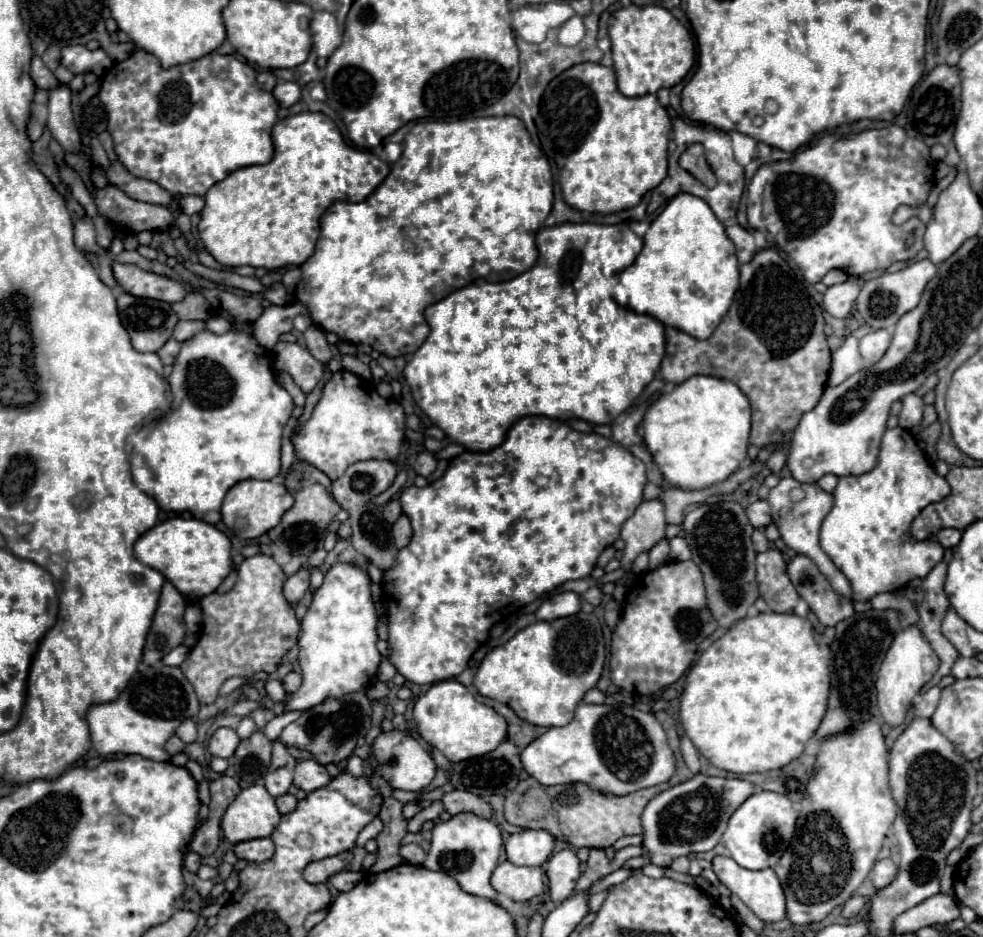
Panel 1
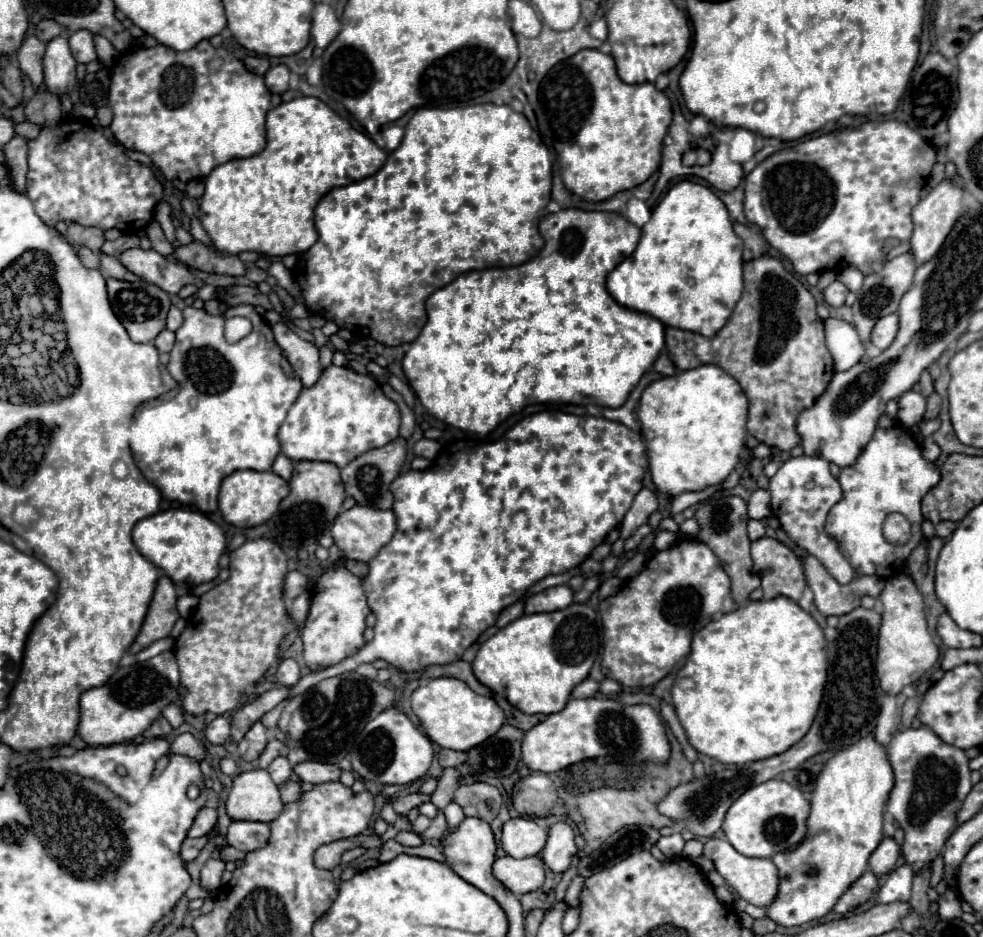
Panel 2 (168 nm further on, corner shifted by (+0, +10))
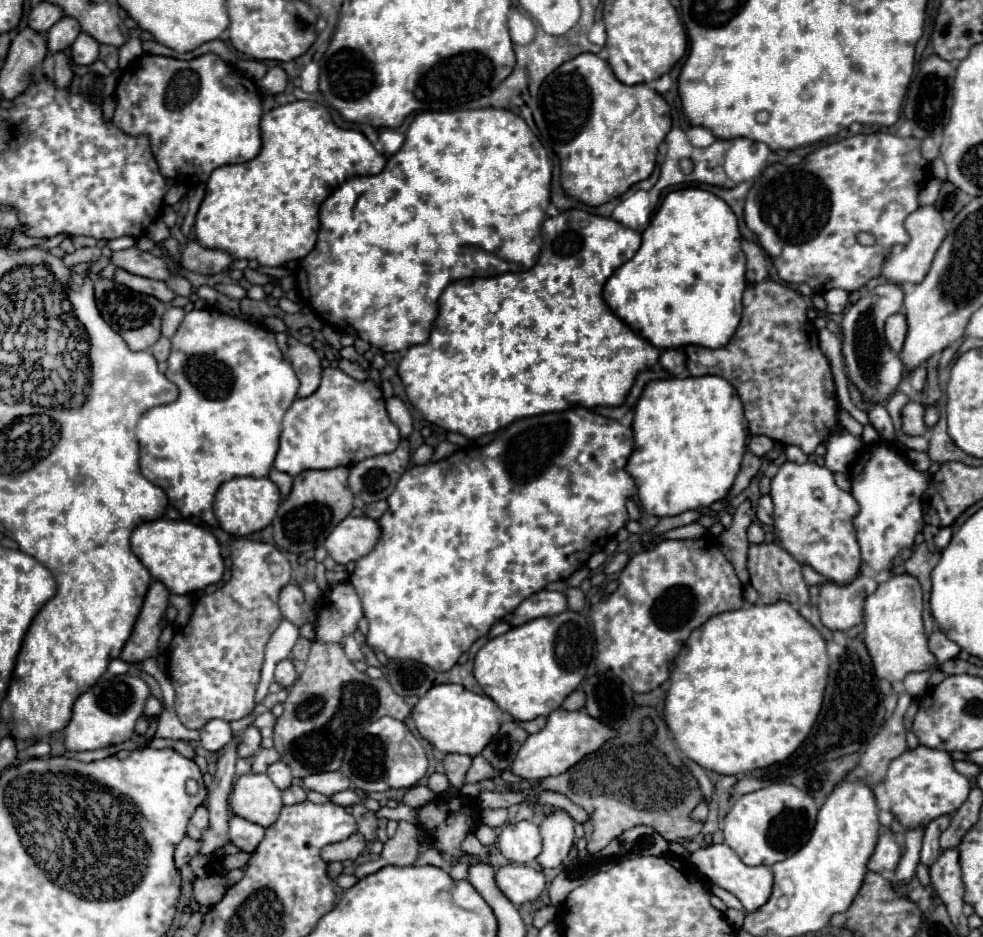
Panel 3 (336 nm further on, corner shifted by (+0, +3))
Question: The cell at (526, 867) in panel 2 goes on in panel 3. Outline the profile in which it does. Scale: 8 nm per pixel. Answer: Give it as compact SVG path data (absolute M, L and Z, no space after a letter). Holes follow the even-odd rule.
M504 865L496 871L496 883L500 891L514 903L530 903L536 901L538 895L544 891L544 875L528 865Z

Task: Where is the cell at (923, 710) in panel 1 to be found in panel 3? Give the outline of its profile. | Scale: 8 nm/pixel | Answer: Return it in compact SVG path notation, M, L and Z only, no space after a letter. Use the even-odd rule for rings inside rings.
M910 695L898 697L898 707L894 715L886 721L882 731L872 739L868 749L864 751L858 767L864 771L864 781L874 787L880 783L886 775L886 769L892 759L902 755L906 751L906 727L904 727L904 715L908 705L912 703Z

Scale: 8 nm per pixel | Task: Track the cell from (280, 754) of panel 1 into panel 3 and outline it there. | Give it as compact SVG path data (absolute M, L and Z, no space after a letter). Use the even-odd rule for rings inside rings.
M260 749L254 755L254 763L252 763L252 773L266 773L268 765L280 761L280 753L276 749Z

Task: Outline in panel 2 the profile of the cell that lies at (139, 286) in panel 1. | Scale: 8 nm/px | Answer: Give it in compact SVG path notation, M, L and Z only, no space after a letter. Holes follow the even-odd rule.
M130 248L128 252L122 252L118 260L136 276L144 278L146 282L156 284L158 288L164 288L168 294L178 294L182 286L196 284L202 286L202 282L190 272L186 264L172 262L164 256L160 256L156 250L142 250L142 248Z

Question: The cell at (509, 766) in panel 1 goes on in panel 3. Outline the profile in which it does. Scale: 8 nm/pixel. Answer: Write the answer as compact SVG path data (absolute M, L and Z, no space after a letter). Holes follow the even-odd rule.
M506 721L502 723L498 735L484 747L484 751L480 753L494 769L498 769L498 773L504 773L512 767L512 761L518 753L518 749L522 747L522 743L526 741L528 733L524 729L520 729L514 721Z

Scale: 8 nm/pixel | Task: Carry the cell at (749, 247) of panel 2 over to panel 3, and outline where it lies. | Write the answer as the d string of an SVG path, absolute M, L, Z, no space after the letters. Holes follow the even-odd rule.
M742 241L742 251L746 255L746 279L750 283L766 279L768 277L768 269L766 269L766 255L760 249L760 245L750 243L750 241Z

